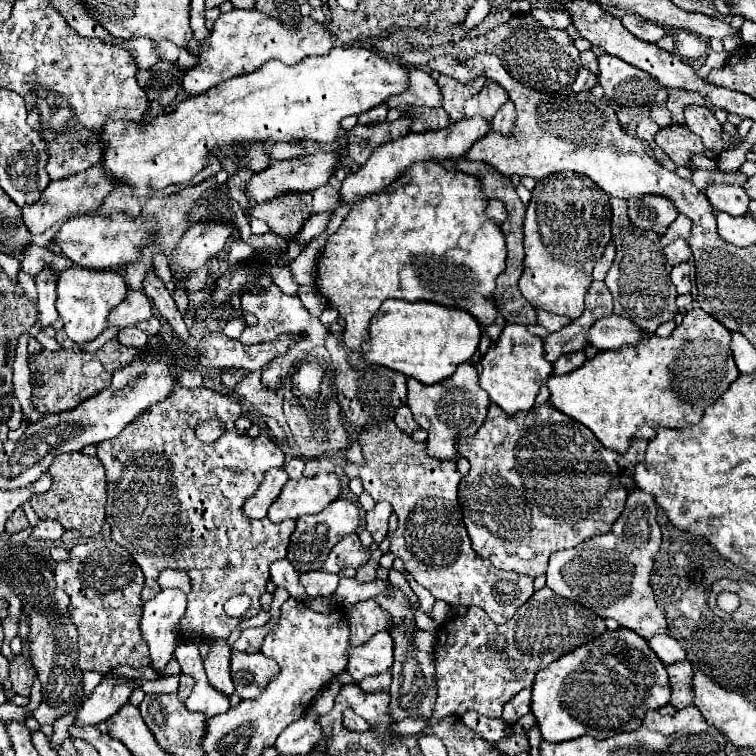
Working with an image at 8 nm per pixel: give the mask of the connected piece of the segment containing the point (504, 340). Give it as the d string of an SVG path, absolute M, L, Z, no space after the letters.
M506 325L498 341L482 357L482 367L482 389L490 395L492 403L496 403L508 417L514 417L518 411L530 411L542 381L552 375L552 363L544 359L542 339L530 335L526 325Z

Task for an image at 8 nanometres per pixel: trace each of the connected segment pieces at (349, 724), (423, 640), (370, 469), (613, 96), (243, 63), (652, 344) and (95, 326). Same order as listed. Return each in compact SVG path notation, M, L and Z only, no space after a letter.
M350 709L344 713L344 725L350 731L368 731L370 729L370 723L366 723L362 717L354 715Z
M418 629L418 631L414 633L412 641L414 641L414 645L416 645L418 649L422 649L422 651L426 651L426 653L434 653L436 637L432 635L432 631L422 631L422 629Z
M394 421L362 429L358 433L362 443L364 465L346 461L344 475L348 479L360 477L364 491L374 501L388 501L398 515L398 527L388 533L390 551L406 563L406 571L426 587L436 599L456 605L482 607L496 625L510 621L518 607L522 607L534 593L532 577L516 571L494 569L494 565L478 557L470 545L470 537L462 523L462 511L456 499L460 473L454 461L438 461L428 457L424 443L416 443L402 433Z
M604 53L598 57L598 67L598 81L604 87L606 99L618 105L660 105L668 99L668 91L660 85L660 81L618 57Z
M232 9L216 19L210 37L200 45L200 65L184 73L182 87L188 95L198 95L220 81L260 69L266 61L278 59L286 65L296 65L306 57L326 55L332 47L332 33L310 17L300 17L296 27L286 27L258 9Z
M692 307L684 313L682 321L668 337L652 335L634 345L622 345L620 349L604 353L598 351L594 359L588 359L570 375L550 377L548 389L550 403L556 405L558 411L586 425L606 449L624 453L632 437L650 441L656 435L656 427L682 429L696 423L704 409L710 407L738 375L738 367L734 365L734 357L730 353L730 331L700 307Z
M80 267L64 269L58 275L58 301L56 309L64 319L64 331L74 343L96 339L108 327L108 313L124 301L128 285L118 271L88 271Z

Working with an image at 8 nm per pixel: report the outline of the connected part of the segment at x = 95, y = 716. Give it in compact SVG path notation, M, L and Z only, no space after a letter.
M102 677L94 693L78 709L76 725L98 725L100 721L110 719L122 705L128 703L128 697L138 685L124 677Z

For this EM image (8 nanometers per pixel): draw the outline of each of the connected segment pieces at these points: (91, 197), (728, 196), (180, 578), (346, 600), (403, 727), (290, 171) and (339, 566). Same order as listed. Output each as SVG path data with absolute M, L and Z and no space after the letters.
M96 163L96 165L88 167L82 173L74 173L70 177L50 181L48 187L44 189L44 193L42 193L42 199L38 203L26 205L22 209L24 223L28 225L32 235L44 233L46 229L50 229L58 221L66 221L66 219L70 219L74 215L84 215L84 213L96 211L102 205L104 197L110 195L112 189L114 189L114 181L110 181L110 177L106 177L106 173L102 173L102 169L98 169L98 163Z
M708 185L706 197L718 211L726 211L734 217L744 215L750 203L750 197L740 185Z
M165 569L158 577L161 589L180 588L185 594L191 591L190 579L184 571Z
M340 579L338 589L334 591L332 597L340 605L348 607L366 599L374 599L376 595L382 595L382 593L390 593L390 589L388 589L388 583L378 581L378 579L372 583L358 583L356 579Z
M408 717L401 722L392 724L392 731L401 735L417 734L423 731L428 726L429 718Z
M316 153L316 155L308 155L308 157L300 157L300 159L290 159L290 161L276 161L272 167L268 167L262 173L252 175L250 181L244 183L244 193L248 197L248 207L246 211L250 211L254 205L258 203L266 203L274 197L280 197L284 193L306 193L306 191L314 191L320 185L326 185L328 179L332 177L332 171L338 163L338 155L336 153Z
M350 533L350 537L344 537L342 541L338 541L338 545L334 545L322 569L328 573L340 573L346 567L360 569L368 561L368 557L370 551L362 545L358 533Z

